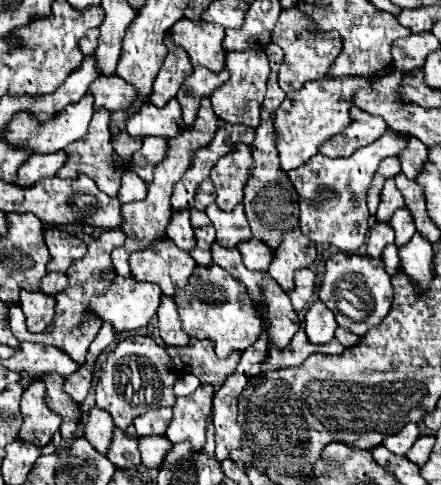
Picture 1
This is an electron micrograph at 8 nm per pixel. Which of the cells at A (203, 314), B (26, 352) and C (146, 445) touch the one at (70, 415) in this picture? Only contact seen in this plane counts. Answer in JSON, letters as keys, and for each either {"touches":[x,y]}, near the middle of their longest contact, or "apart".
{"A":"apart","B":{"touches":[41,373]},"C":"apart"}

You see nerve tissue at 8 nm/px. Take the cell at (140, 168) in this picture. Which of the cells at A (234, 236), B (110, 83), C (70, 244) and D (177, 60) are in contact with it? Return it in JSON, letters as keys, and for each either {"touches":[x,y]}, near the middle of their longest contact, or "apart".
{"A":"apart","B":"apart","C":"apart","D":"apart"}

